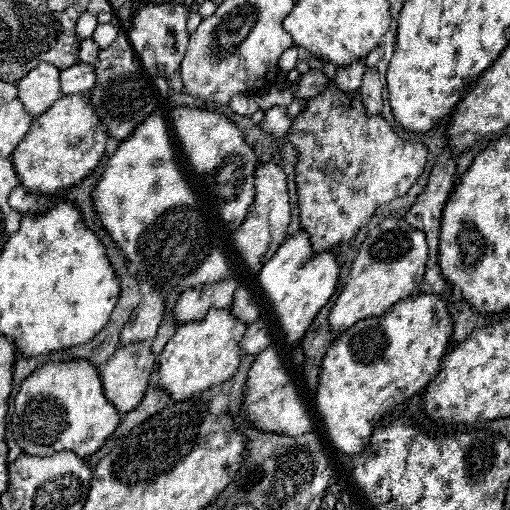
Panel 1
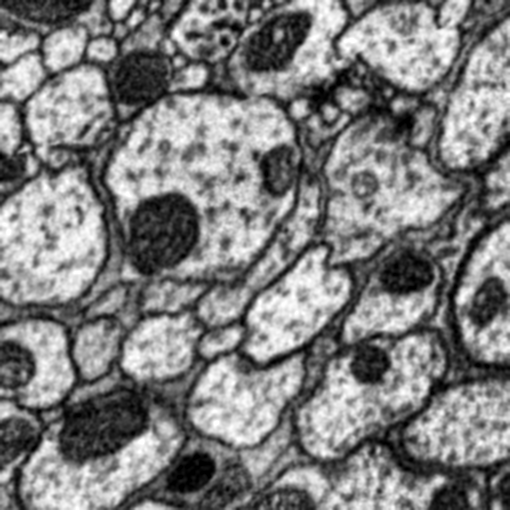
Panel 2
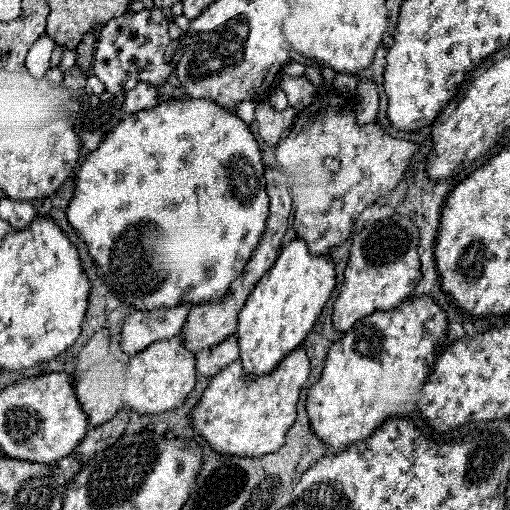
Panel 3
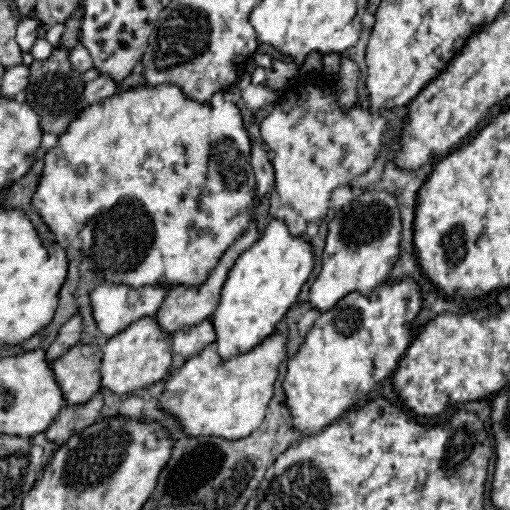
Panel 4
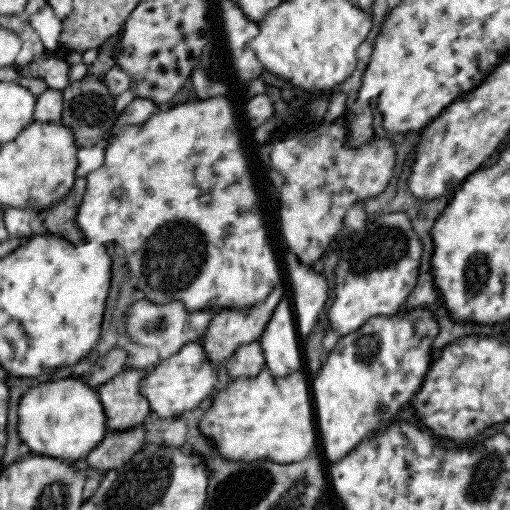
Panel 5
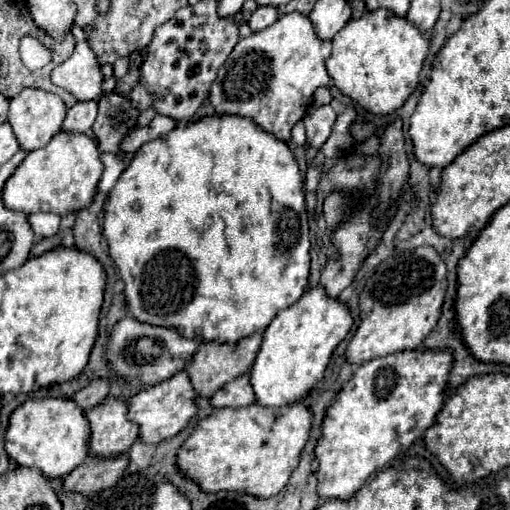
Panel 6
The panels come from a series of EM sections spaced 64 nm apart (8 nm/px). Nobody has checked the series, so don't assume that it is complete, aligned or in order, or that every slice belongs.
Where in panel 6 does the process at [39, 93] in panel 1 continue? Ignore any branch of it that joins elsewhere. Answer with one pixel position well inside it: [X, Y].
[37, 115]

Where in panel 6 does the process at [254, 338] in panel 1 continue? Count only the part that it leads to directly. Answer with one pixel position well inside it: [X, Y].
[238, 393]

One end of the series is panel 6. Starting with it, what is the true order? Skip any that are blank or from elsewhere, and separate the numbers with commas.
6, 5, 4, 3, 2, 1

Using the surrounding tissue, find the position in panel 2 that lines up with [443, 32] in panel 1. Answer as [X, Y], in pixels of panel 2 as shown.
[509, 78]

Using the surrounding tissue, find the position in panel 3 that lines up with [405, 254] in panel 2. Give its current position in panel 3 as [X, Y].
[383, 223]

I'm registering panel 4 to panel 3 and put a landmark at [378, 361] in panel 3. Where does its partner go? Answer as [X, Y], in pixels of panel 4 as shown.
[360, 338]

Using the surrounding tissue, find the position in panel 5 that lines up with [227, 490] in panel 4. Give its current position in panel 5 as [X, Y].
[283, 506]

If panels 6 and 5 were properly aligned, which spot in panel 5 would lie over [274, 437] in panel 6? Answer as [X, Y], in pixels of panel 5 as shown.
[287, 407]

